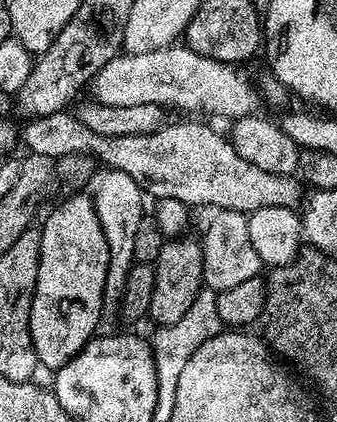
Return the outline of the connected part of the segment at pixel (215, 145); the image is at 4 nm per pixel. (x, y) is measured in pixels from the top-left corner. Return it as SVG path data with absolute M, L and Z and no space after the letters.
M68 111L37 116L27 123L29 124L26 127L23 126L22 129L22 141L23 144L26 143L28 147L26 149L31 154L47 156L53 160L63 159L69 155L91 155L95 160L98 158L103 163L103 168L128 173L128 177L132 177L139 183L147 196L154 195L155 200L175 198L176 201L189 204L194 209L210 204L228 210L249 213L256 209L268 209L269 207L294 209L304 199L303 184L294 175L264 173L264 169L252 165L252 161L244 161L244 157L240 157L240 153L236 153L233 143L223 132L221 135L220 132L213 131L206 123L167 122L150 135L101 135L88 129L75 114Z

